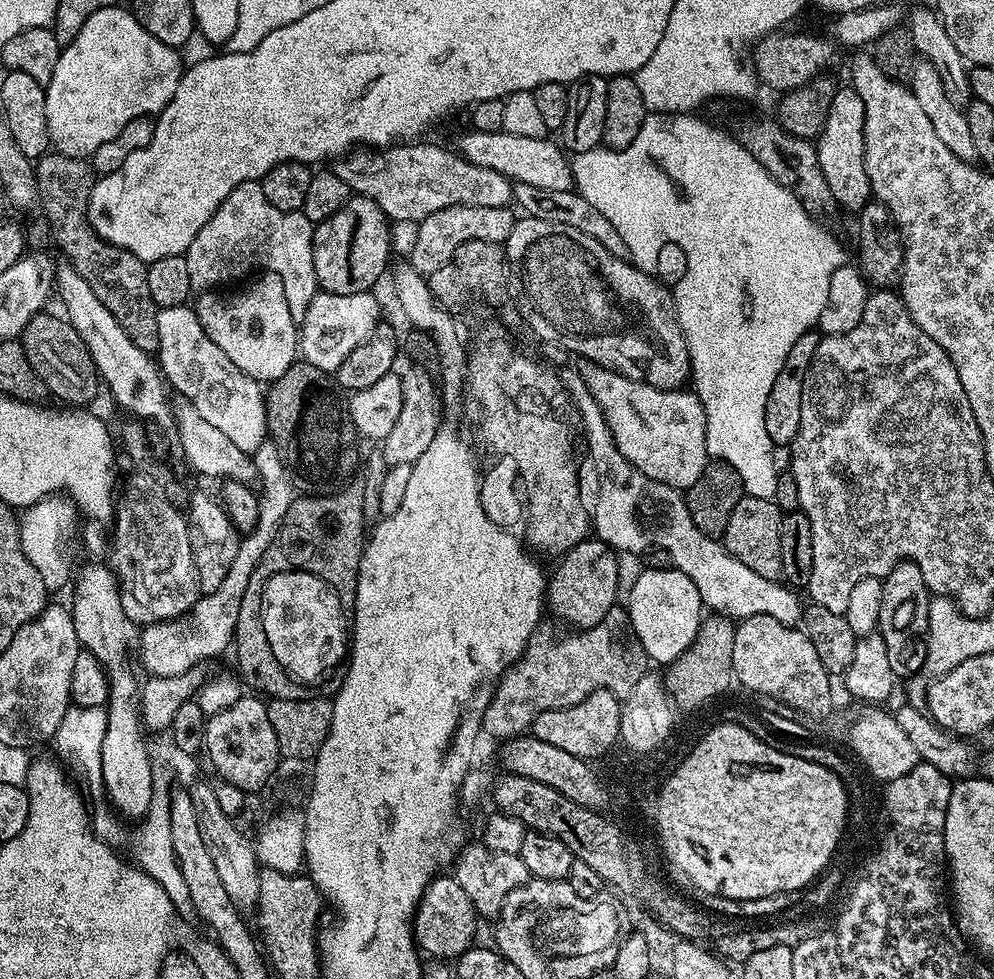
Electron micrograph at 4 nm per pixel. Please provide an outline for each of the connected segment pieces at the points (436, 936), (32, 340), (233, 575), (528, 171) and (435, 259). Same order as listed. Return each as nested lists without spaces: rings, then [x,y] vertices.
[[[437,875],[433,878],[424,892],[424,897],[416,908],[416,915],[412,922],[412,934],[416,938],[417,949],[421,953],[429,952],[444,962],[455,961],[469,948],[473,947],[476,936],[476,920],[478,913],[472,905],[470,894],[462,890],[455,875]]]
[[[42,310],[24,328],[22,343],[30,366],[34,366],[36,377],[44,383],[45,389],[52,392],[68,406],[88,406],[91,400],[102,392],[102,381],[90,358],[90,350],[78,338],[78,330],[69,324],[63,315],[51,316],[48,310]]]
[[[266,442],[254,453],[256,462],[256,474],[258,477],[258,526],[254,526],[252,532],[247,533],[237,543],[234,562],[230,562],[230,570],[226,578],[217,588],[211,589],[207,594],[201,595],[198,606],[190,613],[192,620],[183,621],[184,628],[180,628],[179,619],[166,620],[159,624],[150,624],[143,629],[140,636],[140,664],[145,668],[148,676],[161,676],[170,678],[174,674],[182,674],[190,668],[197,667],[210,656],[216,656],[219,652],[229,651],[236,635],[236,627],[241,623],[240,611],[244,608],[244,599],[248,596],[248,587],[254,584],[253,576],[255,568],[263,560],[266,550],[270,549],[274,542],[274,536],[278,534],[280,524],[286,516],[292,501],[293,473],[290,471],[284,459],[278,454],[276,445]]]
[[[474,132],[466,134],[457,144],[455,151],[474,166],[494,170],[516,184],[541,188],[549,194],[564,194],[573,187],[572,167],[565,149],[548,138],[521,138],[509,132]]]
[[[450,206],[440,210],[438,214],[430,214],[425,220],[419,221],[416,241],[412,244],[411,267],[421,274],[438,270],[438,266],[447,264],[455,253],[456,247],[462,242],[481,240],[491,244],[503,245],[507,241],[510,230],[516,225],[517,217],[512,216],[513,209],[491,208],[490,206]]]

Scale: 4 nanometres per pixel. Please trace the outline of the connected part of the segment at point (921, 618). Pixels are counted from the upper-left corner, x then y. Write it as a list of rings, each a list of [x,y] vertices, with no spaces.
[[[903,560],[889,576],[883,577],[881,616],[878,631],[882,642],[886,642],[886,658],[890,661],[890,670],[894,670],[897,678],[919,676],[924,671],[926,650],[928,649],[928,605],[930,593],[922,578],[922,570],[910,560]]]

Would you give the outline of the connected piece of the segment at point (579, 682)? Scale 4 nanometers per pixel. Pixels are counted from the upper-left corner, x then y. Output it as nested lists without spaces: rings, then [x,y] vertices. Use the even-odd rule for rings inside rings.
[[[617,606],[610,609],[606,618],[602,618],[602,622],[598,622],[598,626],[585,628],[579,634],[572,635],[576,636],[562,641],[561,644],[529,643],[520,661],[513,664],[504,673],[496,686],[496,692],[486,706],[482,725],[482,732],[485,737],[487,735],[493,736],[497,742],[503,742],[512,739],[514,736],[523,736],[531,729],[534,718],[538,718],[538,714],[542,714],[546,710],[574,706],[578,702],[582,702],[582,698],[586,698],[598,690],[610,690],[615,696],[626,697],[630,694],[630,690],[634,690],[634,686],[638,686],[638,682],[649,671],[648,655],[642,646],[642,642],[638,642],[638,638],[634,634],[627,607]]]

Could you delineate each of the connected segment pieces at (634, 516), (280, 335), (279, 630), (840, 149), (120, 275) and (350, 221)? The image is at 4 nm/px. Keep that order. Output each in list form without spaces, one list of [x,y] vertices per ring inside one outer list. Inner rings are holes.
[[[579,371],[563,377],[564,389],[578,413],[578,424],[588,435],[588,460],[592,463],[592,485],[583,489],[585,504],[590,509],[590,524],[595,535],[617,553],[648,552],[657,548],[669,556],[671,567],[677,568],[698,586],[701,605],[713,613],[729,618],[754,614],[770,614],[778,622],[796,626],[802,620],[802,603],[795,591],[783,583],[754,574],[750,566],[738,562],[724,549],[717,537],[700,532],[690,516],[681,489],[671,488],[635,468],[618,450],[614,434],[602,414],[598,402],[584,385]],[[796,595],[796,596],[795,596]]]
[[[264,272],[248,283],[241,292],[232,292],[229,296],[219,296],[221,293],[216,290],[203,293],[194,304],[196,317],[202,322],[202,330],[210,334],[218,350],[222,350],[238,370],[257,382],[271,382],[282,378],[282,374],[297,363],[298,322],[290,314],[286,286],[282,286],[277,272]]]
[[[292,570],[270,577],[263,588],[266,606],[260,625],[274,658],[284,672],[294,680],[314,682],[345,659],[348,627],[340,600],[329,583],[312,573]]]
[[[851,86],[837,87],[826,114],[826,126],[815,141],[818,166],[822,166],[822,178],[826,178],[826,186],[830,186],[830,194],[841,209],[859,210],[869,203],[872,196],[864,157],[865,116],[866,108],[862,106],[862,98],[858,98],[856,91]]]
[[[58,151],[45,154],[35,161],[36,191],[42,212],[48,215],[53,224],[52,232],[65,252],[67,263],[73,264],[90,282],[90,290],[98,294],[102,306],[118,318],[118,326],[130,334],[130,342],[138,346],[138,350],[149,354],[159,353],[158,322],[156,313],[158,307],[154,298],[150,296],[147,272],[149,265],[139,260],[134,254],[114,246],[110,242],[101,240],[88,222],[88,203],[92,187],[96,185],[97,177],[94,175],[91,163],[87,159],[66,157]]]
[[[352,194],[336,214],[317,223],[312,230],[314,250],[314,274],[316,283],[323,291],[336,295],[362,294],[372,292],[379,282],[380,275],[388,268],[388,255],[392,252],[392,232],[390,221],[384,211],[370,198]]]

